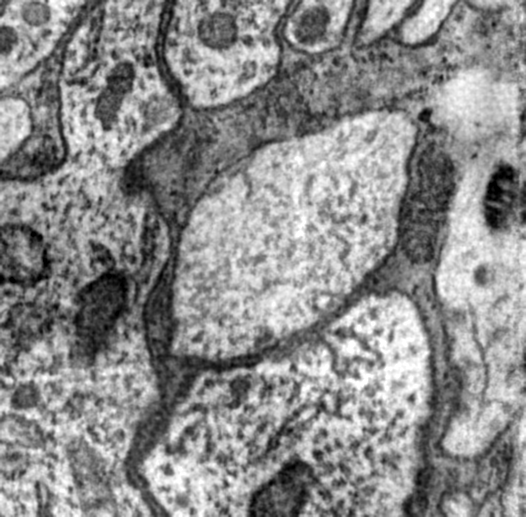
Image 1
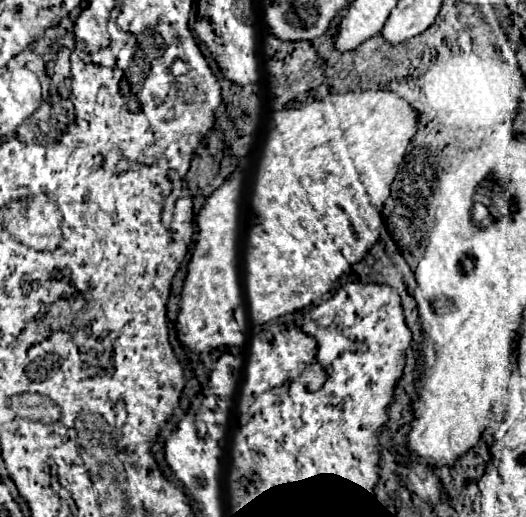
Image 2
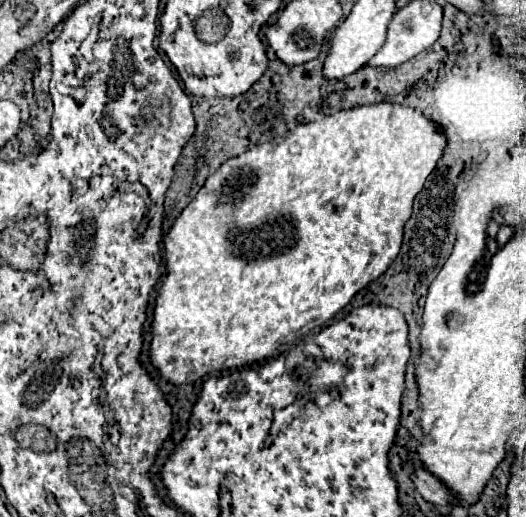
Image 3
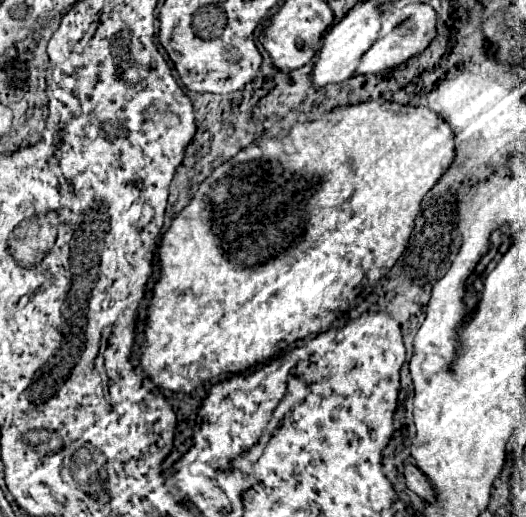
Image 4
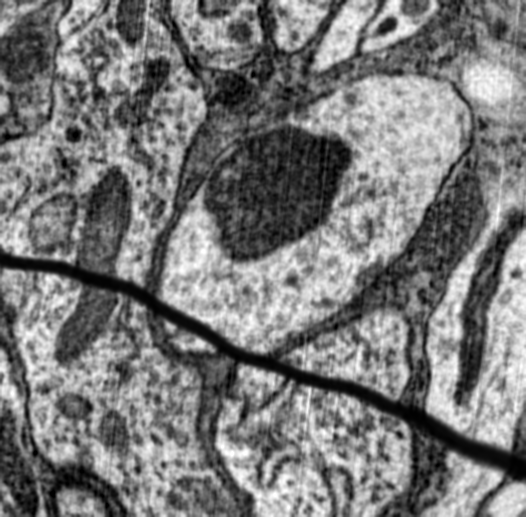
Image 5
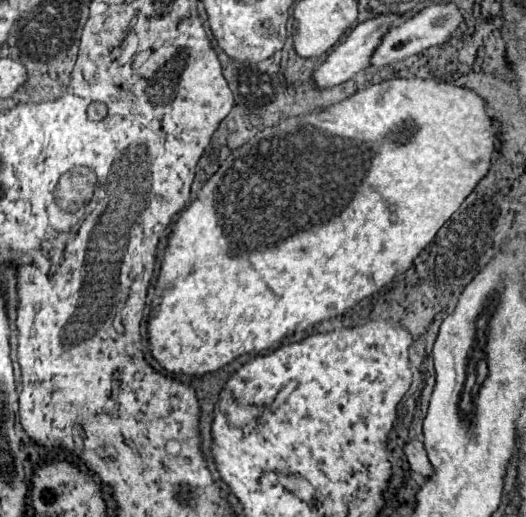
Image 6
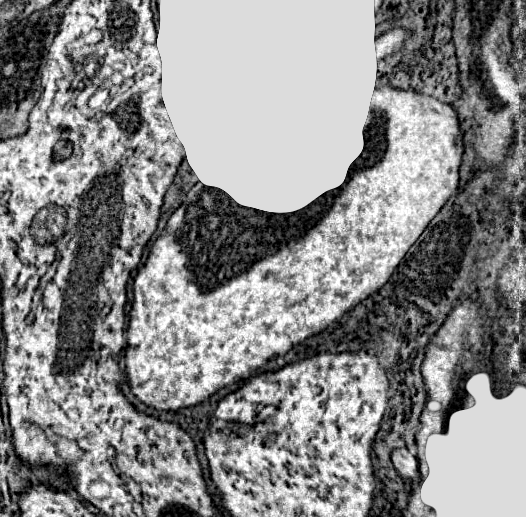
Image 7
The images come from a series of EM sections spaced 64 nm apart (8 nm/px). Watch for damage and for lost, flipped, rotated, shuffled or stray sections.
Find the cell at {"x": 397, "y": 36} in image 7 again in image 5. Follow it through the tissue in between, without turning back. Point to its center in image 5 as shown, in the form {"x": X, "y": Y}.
{"x": 404, "y": 13}

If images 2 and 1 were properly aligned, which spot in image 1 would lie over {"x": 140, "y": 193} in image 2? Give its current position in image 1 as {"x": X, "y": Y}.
{"x": 117, "y": 217}

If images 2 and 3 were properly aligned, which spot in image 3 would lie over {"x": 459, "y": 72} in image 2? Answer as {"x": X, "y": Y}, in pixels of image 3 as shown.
{"x": 467, "y": 85}

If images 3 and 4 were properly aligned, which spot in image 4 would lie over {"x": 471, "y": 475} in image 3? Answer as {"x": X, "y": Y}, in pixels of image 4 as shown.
{"x": 471, "y": 475}

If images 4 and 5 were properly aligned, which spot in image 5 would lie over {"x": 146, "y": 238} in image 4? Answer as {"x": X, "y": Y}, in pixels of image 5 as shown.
{"x": 157, "y": 225}

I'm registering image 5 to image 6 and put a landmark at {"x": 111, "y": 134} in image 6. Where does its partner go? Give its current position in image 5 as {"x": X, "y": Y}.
{"x": 89, "y": 157}

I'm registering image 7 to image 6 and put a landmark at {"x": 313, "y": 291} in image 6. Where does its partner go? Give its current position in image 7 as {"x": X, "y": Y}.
{"x": 291, "y": 313}

